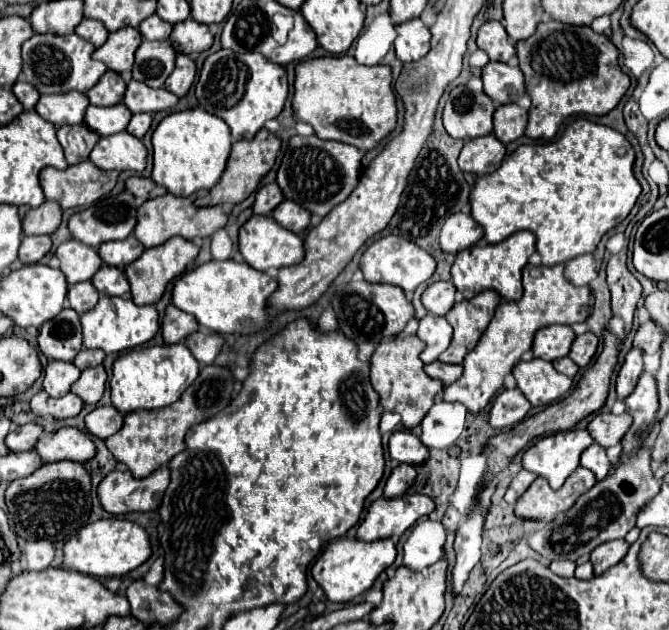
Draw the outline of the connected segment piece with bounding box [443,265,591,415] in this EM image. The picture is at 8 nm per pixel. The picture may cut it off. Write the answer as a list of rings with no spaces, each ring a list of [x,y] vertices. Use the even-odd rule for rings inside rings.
[[[525,265],[523,267],[523,289],[525,293],[519,301],[503,301],[497,307],[477,347],[465,355],[463,375],[455,383],[445,387],[443,391],[445,401],[465,403],[465,407],[473,415],[479,413],[489,403],[489,399],[503,387],[503,377],[511,373],[511,369],[519,363],[521,355],[531,349],[535,331],[547,325],[581,323],[589,315],[591,289],[589,285],[583,285],[583,287],[571,285],[565,277],[565,265],[555,265],[555,267]]]

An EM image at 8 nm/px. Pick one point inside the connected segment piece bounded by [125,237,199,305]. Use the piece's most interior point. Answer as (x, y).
(161, 264)

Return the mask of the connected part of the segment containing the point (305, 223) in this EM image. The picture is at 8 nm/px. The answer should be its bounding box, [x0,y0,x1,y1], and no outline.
[273,201,311,233]

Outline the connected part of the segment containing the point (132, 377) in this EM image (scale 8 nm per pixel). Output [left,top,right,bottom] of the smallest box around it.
[111,343,199,413]

